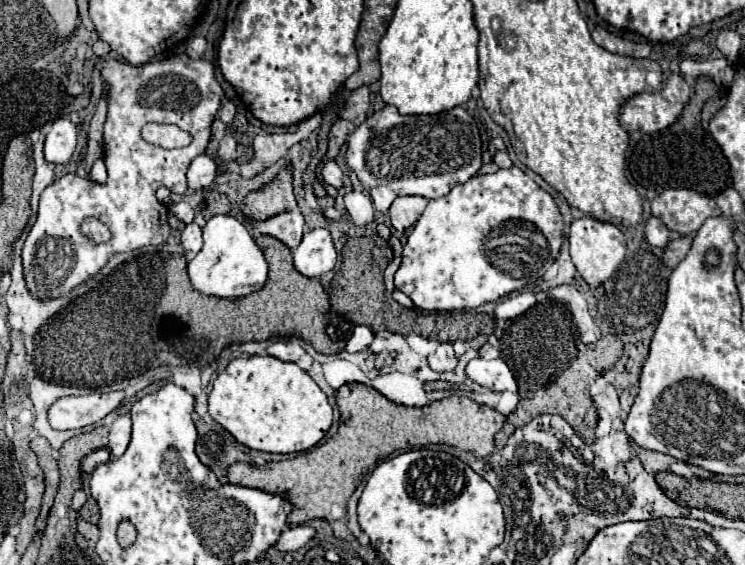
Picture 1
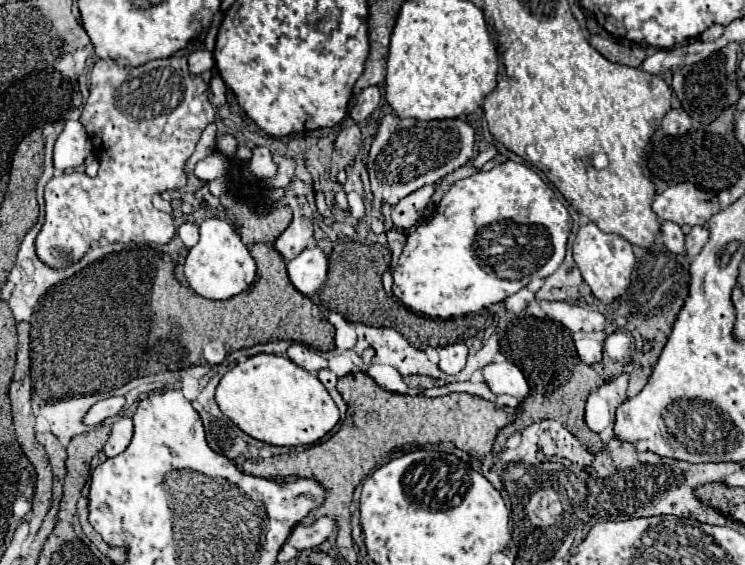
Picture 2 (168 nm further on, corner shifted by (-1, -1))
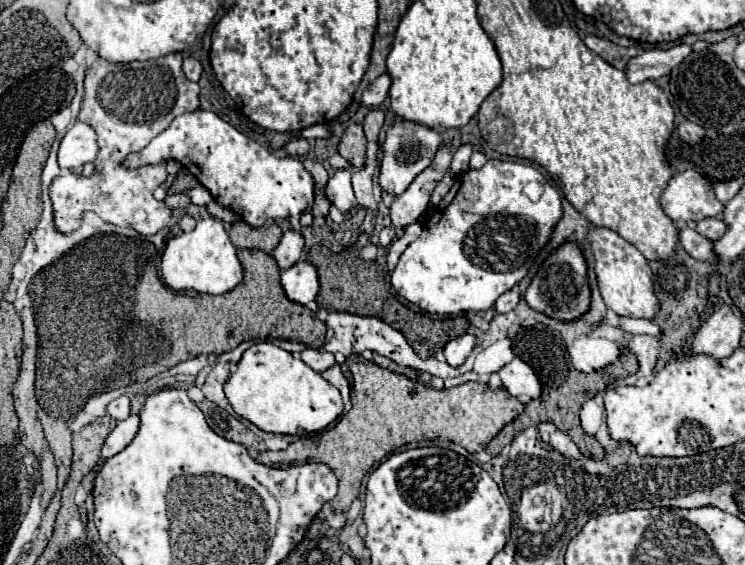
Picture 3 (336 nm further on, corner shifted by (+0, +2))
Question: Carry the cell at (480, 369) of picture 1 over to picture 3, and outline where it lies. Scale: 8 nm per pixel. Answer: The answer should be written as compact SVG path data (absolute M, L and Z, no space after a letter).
M515 357L511 363L503 365L499 371L499 377L503 381L503 387L513 397L527 395L531 399L537 399L541 395L541 385L539 385L535 371L525 361L521 361L519 357Z

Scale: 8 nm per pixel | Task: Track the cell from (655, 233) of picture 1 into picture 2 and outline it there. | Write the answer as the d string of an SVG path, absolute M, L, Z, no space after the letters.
M662 222L662 240L666 244L666 248L674 254L686 254L684 248L684 232L678 224L674 222Z

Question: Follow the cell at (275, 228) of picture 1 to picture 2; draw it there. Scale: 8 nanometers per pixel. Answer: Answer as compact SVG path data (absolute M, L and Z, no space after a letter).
M294 216L290 226L274 242L274 248L280 252L280 256L286 262L290 262L304 248L308 248L312 244L312 234L314 234L312 222L308 218L304 218L304 216Z

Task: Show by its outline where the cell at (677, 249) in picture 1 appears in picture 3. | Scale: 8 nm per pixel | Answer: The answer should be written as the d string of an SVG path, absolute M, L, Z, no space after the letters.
M703 219L703 221L699 221L697 227L695 227L695 231L697 231L699 235L703 235L705 239L709 239L709 241L719 239L719 237L725 233L725 229L727 229L727 225L725 225L721 219Z

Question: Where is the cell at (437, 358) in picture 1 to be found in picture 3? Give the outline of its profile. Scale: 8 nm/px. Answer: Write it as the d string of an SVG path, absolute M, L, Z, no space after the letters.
M465 333L465 335L449 341L443 349L443 355L451 367L459 367L465 363L465 359L473 351L473 347L475 347L475 337L471 333Z

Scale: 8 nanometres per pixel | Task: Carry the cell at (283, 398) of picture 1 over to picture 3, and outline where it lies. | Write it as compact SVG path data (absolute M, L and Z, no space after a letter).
M267 341L255 343L243 353L237 369L225 383L225 395L237 415L251 421L261 431L279 435L319 433L343 411L341 395L329 381L305 365L297 355Z

